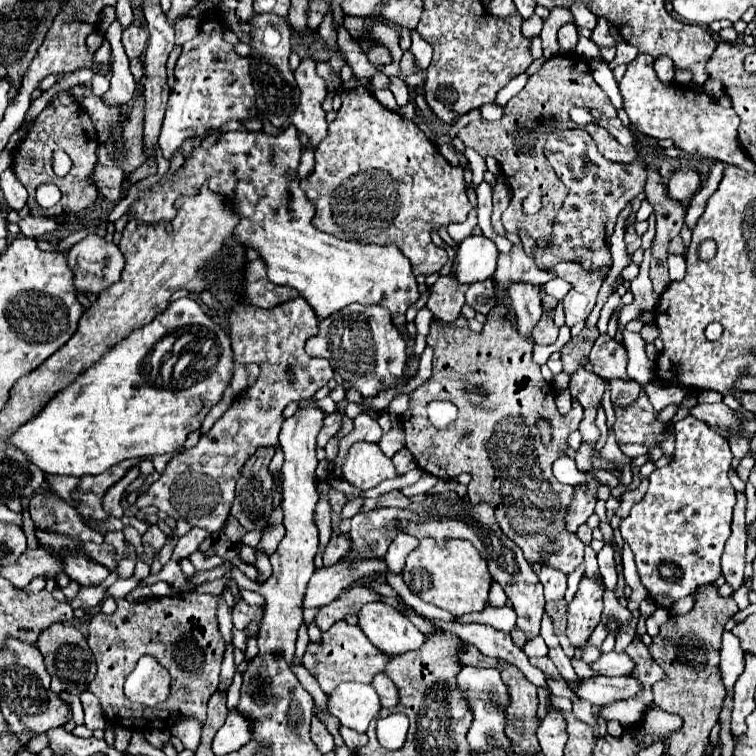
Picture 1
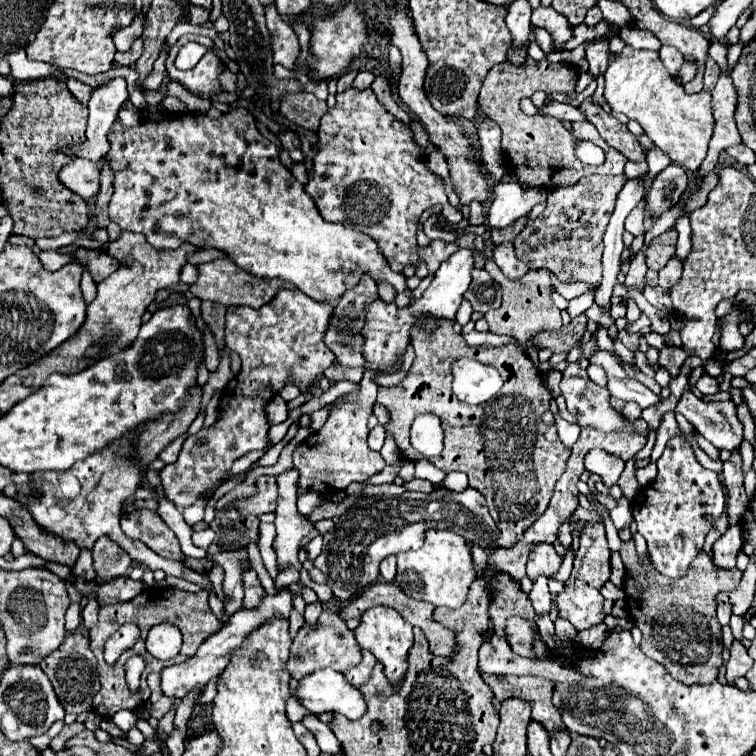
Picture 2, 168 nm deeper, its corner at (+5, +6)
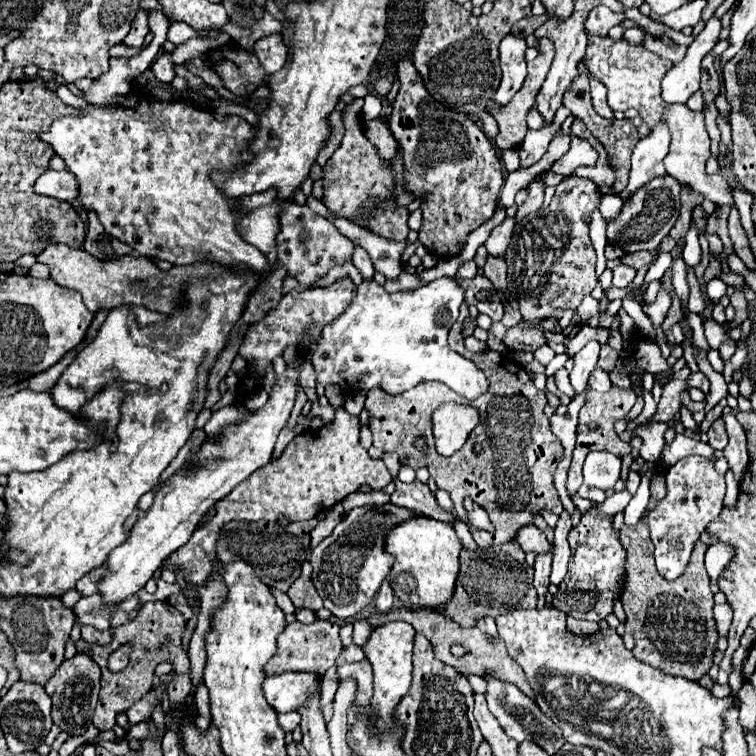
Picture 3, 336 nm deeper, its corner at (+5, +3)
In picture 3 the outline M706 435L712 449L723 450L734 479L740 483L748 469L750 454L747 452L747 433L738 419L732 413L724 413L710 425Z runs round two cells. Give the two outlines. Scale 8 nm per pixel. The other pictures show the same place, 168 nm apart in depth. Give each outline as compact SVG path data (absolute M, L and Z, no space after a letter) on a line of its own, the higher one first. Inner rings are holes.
M724 413L723 420L729 438L723 454L734 473L734 479L740 483L750 462L750 454L747 452L747 433L732 413Z
M723 417L716 419L716 421L710 425L710 429L708 429L706 435L708 437L708 445L710 445L712 449L724 450L724 448L726 448L729 438Z

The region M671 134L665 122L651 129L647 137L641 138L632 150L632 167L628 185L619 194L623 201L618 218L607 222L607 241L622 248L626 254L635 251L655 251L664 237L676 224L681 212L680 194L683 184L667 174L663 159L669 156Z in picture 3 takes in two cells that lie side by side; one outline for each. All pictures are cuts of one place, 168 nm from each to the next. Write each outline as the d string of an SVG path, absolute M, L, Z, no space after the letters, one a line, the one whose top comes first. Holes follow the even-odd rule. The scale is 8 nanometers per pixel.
M665 122L651 129L647 137L641 138L632 150L632 167L630 168L628 185L619 194L623 205L627 205L640 187L644 187L655 177L667 174L663 159L669 156L671 134Z
M670 174L655 177L649 181L644 187L640 187L635 195L632 195L629 203L622 206L618 218L607 222L607 241L622 248L626 254L634 253L635 251L655 251L660 245L664 237L669 236L669 233L676 224L676 220L681 212L680 194L683 184Z

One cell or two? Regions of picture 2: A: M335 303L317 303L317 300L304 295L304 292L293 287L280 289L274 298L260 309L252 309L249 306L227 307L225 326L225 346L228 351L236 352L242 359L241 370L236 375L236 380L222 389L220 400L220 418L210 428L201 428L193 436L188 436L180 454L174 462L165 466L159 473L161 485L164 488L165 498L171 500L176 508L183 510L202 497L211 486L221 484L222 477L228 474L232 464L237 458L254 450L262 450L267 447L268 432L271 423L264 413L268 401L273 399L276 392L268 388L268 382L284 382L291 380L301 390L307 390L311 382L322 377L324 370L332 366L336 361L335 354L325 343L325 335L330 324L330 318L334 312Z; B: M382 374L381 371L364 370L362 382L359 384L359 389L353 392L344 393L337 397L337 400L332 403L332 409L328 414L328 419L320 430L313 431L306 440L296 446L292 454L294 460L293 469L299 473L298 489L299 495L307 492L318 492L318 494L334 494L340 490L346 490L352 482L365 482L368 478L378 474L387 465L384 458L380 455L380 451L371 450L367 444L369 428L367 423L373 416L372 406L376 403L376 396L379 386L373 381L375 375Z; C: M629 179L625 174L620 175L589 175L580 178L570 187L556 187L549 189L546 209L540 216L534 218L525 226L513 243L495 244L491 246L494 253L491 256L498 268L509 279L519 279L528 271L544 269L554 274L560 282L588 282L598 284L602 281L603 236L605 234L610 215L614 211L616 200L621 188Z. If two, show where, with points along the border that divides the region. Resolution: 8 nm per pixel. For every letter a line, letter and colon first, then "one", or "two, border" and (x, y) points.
A: one
B: one
C: two, border (513, 242), (515, 255), (529, 270)

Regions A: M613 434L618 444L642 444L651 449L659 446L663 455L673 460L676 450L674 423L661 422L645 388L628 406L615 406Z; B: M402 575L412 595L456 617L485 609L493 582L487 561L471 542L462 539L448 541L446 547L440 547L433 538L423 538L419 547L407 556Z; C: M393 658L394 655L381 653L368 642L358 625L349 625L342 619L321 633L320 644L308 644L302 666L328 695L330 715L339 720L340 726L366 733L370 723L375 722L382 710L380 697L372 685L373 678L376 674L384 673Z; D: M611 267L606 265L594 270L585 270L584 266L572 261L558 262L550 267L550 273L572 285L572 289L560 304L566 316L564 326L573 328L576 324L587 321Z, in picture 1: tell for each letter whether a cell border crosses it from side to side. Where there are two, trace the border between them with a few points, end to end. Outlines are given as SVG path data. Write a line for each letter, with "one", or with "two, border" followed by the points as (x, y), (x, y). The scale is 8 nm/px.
A: one
B: one
C: two, border (371, 684), (343, 681), (327, 694)
D: one

